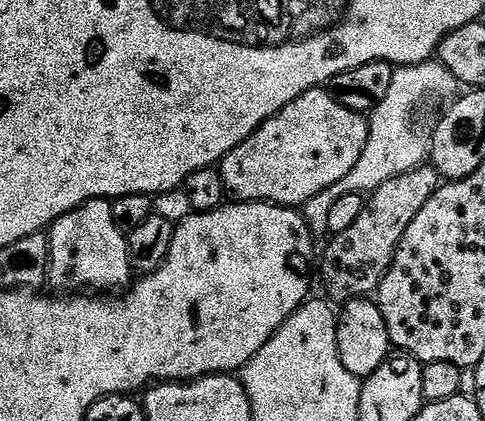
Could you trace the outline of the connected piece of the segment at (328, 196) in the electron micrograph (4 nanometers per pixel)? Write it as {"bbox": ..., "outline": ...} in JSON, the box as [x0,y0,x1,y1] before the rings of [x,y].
{"bbox":[303,60,459,236],"outline":[[[439,60],[396,67],[387,96],[384,96],[382,102],[368,115],[367,144],[363,147],[363,156],[359,156],[355,168],[351,168],[351,172],[347,172],[347,176],[343,176],[339,184],[319,192],[319,196],[311,196],[311,200],[305,202],[303,213],[309,231],[315,236],[329,234],[327,216],[331,207],[339,201],[339,196],[364,195],[366,192],[378,190],[383,184],[387,184],[387,180],[403,176],[403,172],[411,172],[422,165],[427,158],[427,142],[426,139],[425,142],[421,139],[421,134],[417,131],[417,109],[428,98],[452,99],[458,93],[456,90],[459,90],[459,84],[455,76],[451,76],[451,72],[447,72],[447,68]]]}

